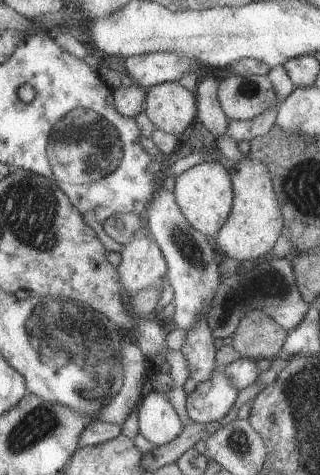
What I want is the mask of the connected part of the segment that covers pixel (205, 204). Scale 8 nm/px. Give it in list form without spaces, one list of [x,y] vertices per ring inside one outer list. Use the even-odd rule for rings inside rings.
[[[218,160],[199,162],[175,176],[173,195],[187,223],[206,238],[210,238],[220,230],[231,211],[233,190],[229,172]]]

